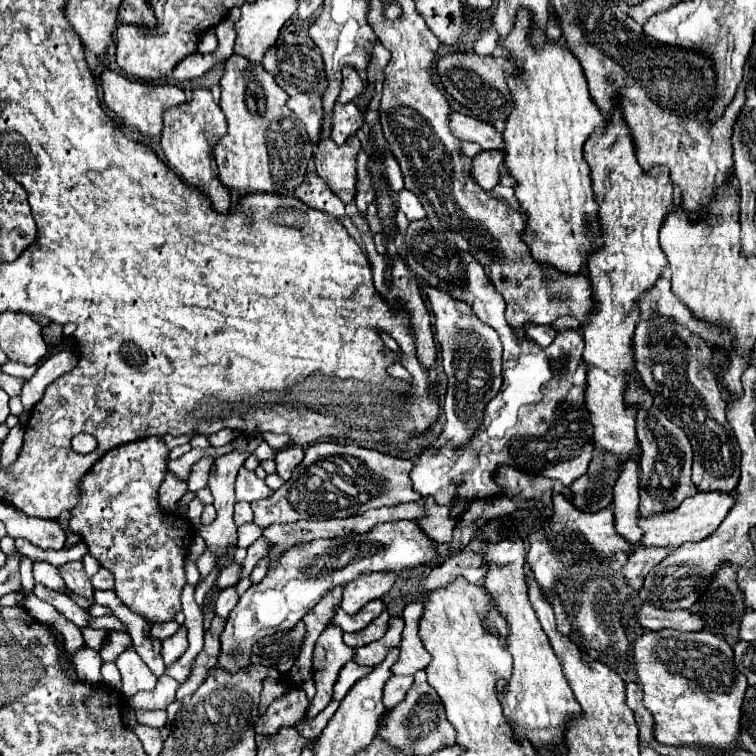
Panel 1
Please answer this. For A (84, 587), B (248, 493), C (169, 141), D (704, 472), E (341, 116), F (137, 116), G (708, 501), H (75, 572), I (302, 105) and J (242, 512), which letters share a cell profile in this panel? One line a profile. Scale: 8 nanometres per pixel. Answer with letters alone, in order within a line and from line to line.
A H
B
C
D
E
F
G
I
J

